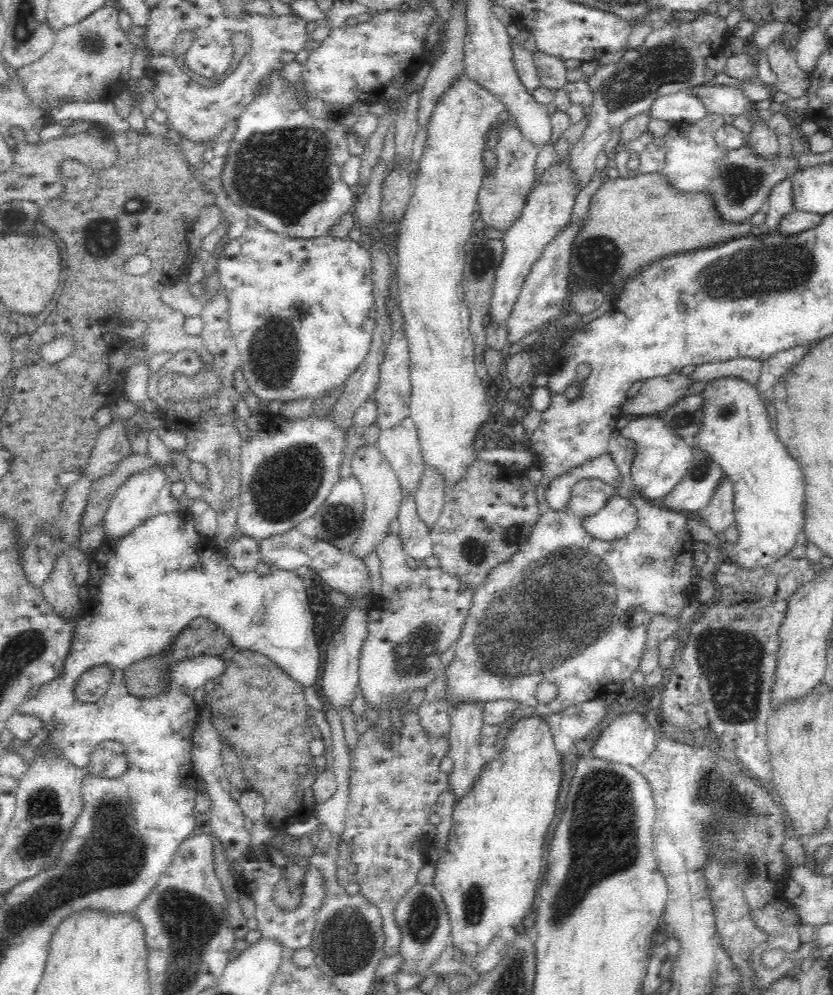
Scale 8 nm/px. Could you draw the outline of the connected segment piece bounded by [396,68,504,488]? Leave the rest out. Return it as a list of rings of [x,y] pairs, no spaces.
[[[466,69],[452,79],[450,86],[443,92],[442,96],[439,97],[438,102],[434,104],[434,109],[430,115],[428,124],[428,130],[426,130],[426,144],[424,144],[423,155],[419,162],[418,172],[416,173],[415,180],[413,182],[413,191],[405,204],[403,216],[401,218],[400,226],[398,226],[398,234],[396,237],[397,246],[397,259],[398,273],[397,273],[397,286],[400,299],[400,308],[403,318],[404,334],[407,339],[407,345],[409,346],[409,360],[410,360],[410,371],[411,371],[411,403],[410,403],[410,417],[414,419],[417,427],[417,436],[419,437],[419,449],[424,462],[432,463],[436,465],[444,477],[446,477],[446,483],[450,488],[456,481],[463,477],[463,470],[466,464],[476,457],[476,450],[474,449],[474,441],[477,436],[477,432],[485,424],[489,417],[492,417],[490,404],[488,404],[488,398],[486,397],[486,390],[482,386],[482,379],[478,377],[477,368],[475,364],[475,349],[474,342],[469,332],[469,325],[471,320],[471,313],[468,306],[465,304],[465,291],[463,288],[463,268],[465,264],[465,256],[467,249],[473,242],[473,237],[476,234],[472,228],[472,223],[477,214],[477,196],[483,178],[485,175],[485,148],[486,140],[490,135],[490,130],[493,128],[493,123],[497,119],[497,116],[504,110],[504,105],[500,103],[500,100],[490,92],[490,90],[482,87],[478,84],[468,73]]]

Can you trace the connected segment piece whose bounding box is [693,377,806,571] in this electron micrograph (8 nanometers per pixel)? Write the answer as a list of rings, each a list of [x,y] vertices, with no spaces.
[[[722,377],[710,380],[700,395],[706,399],[703,428],[693,447],[702,447],[710,453],[710,457],[724,469],[733,488],[733,513],[738,538],[734,544],[722,546],[722,559],[742,571],[765,570],[786,556],[804,535],[806,515],[803,472],[771,428],[766,407],[756,387],[739,378]]]

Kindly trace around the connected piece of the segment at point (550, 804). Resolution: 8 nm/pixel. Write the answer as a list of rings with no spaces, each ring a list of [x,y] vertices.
[[[543,713],[526,715],[516,719],[508,729],[506,738],[503,740],[502,746],[496,750],[496,754],[484,763],[484,768],[480,770],[478,778],[474,780],[470,790],[455,802],[452,812],[452,825],[448,830],[448,840],[444,844],[444,848],[440,850],[439,857],[434,863],[435,875],[433,883],[440,889],[444,902],[446,903],[447,912],[450,916],[452,925],[451,944],[453,944],[458,954],[465,954],[468,960],[476,956],[479,951],[484,950],[493,940],[494,936],[498,936],[498,932],[506,926],[512,928],[518,927],[522,919],[528,914],[533,906],[534,894],[540,887],[542,880],[542,854],[544,854],[544,844],[546,844],[546,834],[548,828],[556,816],[556,802],[558,802],[558,792],[560,792],[560,784],[562,784],[564,772],[562,772],[562,754],[556,750],[554,744],[554,734],[550,730],[548,719],[544,718]]]

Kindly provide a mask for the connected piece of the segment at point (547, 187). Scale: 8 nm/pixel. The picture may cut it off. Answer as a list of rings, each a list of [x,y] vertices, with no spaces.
[[[570,154],[555,159],[540,173],[537,185],[527,196],[526,204],[518,220],[503,233],[504,254],[500,268],[496,270],[496,284],[490,300],[491,318],[498,326],[509,320],[521,292],[525,276],[542,254],[544,247],[557,232],[570,221],[578,193],[582,190],[580,177],[572,169]]]

